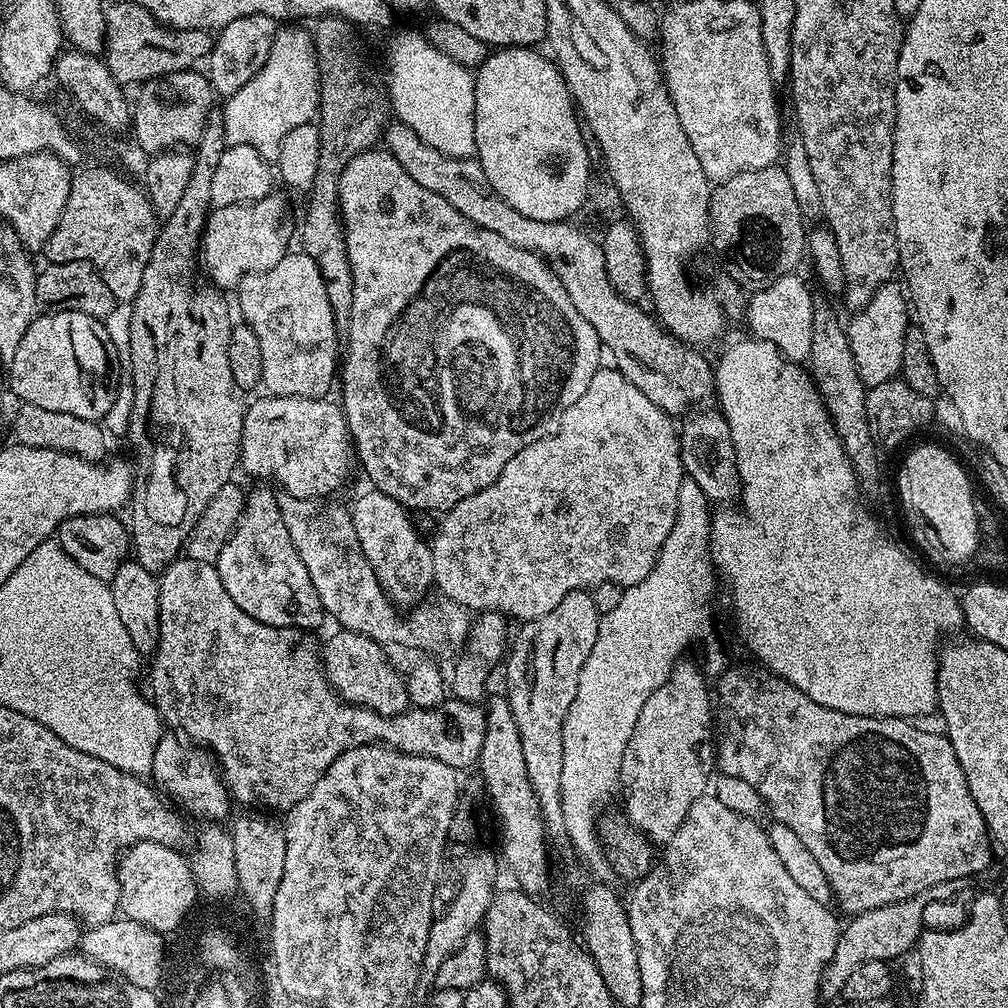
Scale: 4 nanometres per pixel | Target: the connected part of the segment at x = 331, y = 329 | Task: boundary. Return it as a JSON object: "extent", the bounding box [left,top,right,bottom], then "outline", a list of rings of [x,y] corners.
{"extent":[238,250,342,400],"outline":[[[299,250],[289,251],[282,258],[282,262],[278,262],[278,266],[270,266],[270,270],[265,272],[255,272],[249,276],[245,276],[238,285],[238,293],[240,292],[240,312],[243,323],[250,326],[250,330],[254,330],[254,335],[258,338],[258,347],[262,349],[262,388],[269,396],[293,396],[294,398],[314,398],[315,400],[323,400],[329,395],[328,391],[332,388],[332,383],[338,380],[338,353],[342,348],[342,340],[338,335],[336,327],[336,319],[332,313],[330,306],[330,298],[326,298],[326,282],[322,282],[322,274],[318,270],[318,266],[314,262],[314,258],[307,256],[305,252]]]}

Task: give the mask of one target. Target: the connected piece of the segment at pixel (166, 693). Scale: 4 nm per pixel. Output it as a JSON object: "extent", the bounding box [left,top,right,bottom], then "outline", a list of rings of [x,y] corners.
{"extent":[150,558,488,810],"outline":[[[181,558],[174,561],[170,566],[166,566],[166,570],[159,573],[158,579],[160,581],[160,597],[158,598],[158,622],[160,626],[156,634],[154,651],[150,656],[152,659],[150,672],[152,705],[155,706],[161,721],[169,729],[183,734],[191,743],[203,746],[211,753],[223,775],[224,783],[227,784],[233,801],[240,803],[241,800],[244,804],[257,804],[260,807],[257,809],[260,810],[266,810],[262,808],[281,808],[281,810],[293,808],[298,802],[302,802],[302,798],[306,798],[306,794],[310,794],[310,790],[314,790],[318,778],[322,778],[322,774],[326,774],[326,770],[330,770],[330,766],[343,752],[354,750],[358,746],[366,744],[387,744],[389,748],[397,748],[406,754],[426,756],[434,758],[438,762],[446,762],[446,766],[457,770],[468,768],[471,764],[473,767],[479,761],[482,754],[482,742],[486,742],[486,734],[488,733],[488,713],[483,703],[471,704],[465,700],[449,698],[443,700],[436,708],[409,707],[408,711],[399,712],[396,716],[383,716],[369,708],[359,708],[356,704],[345,704],[336,695],[336,691],[324,674],[322,652],[318,644],[316,648],[316,640],[312,637],[315,635],[303,628],[266,626],[266,622],[258,622],[254,618],[250,618],[250,614],[246,614],[246,610],[242,610],[242,606],[238,606],[238,602],[234,602],[234,598],[230,598],[230,594],[226,594],[226,586],[222,586],[222,578],[218,574],[215,564]]]}

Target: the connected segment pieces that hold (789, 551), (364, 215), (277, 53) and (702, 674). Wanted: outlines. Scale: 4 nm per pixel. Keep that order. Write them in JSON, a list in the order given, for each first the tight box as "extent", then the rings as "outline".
[{"extent":[710,338,964,718],"outline":[[[747,338],[748,340],[740,340],[737,344],[732,344],[720,356],[720,361],[715,361],[715,395],[718,397],[719,411],[723,412],[724,417],[728,419],[730,426],[730,434],[734,442],[734,450],[738,458],[738,474],[740,475],[740,483],[742,491],[738,506],[724,506],[713,515],[712,518],[712,533],[710,534],[710,551],[712,554],[712,563],[715,571],[724,575],[724,580],[728,583],[728,592],[732,595],[732,612],[736,615],[736,628],[740,631],[740,636],[744,639],[744,644],[761,660],[761,665],[766,666],[767,671],[773,676],[781,676],[786,682],[790,682],[798,690],[802,690],[802,694],[806,694],[810,698],[814,698],[814,702],[818,702],[822,706],[830,706],[830,710],[842,710],[842,714],[858,714],[859,716],[898,716],[901,718],[920,718],[916,716],[928,716],[937,711],[936,703],[936,666],[938,663],[938,645],[941,643],[940,636],[944,636],[947,632],[952,632],[956,627],[961,627],[964,624],[964,615],[960,609],[960,602],[957,593],[952,593],[944,584],[939,584],[932,576],[927,576],[890,537],[884,533],[884,528],[878,521],[872,517],[872,512],[867,508],[865,501],[860,494],[860,484],[856,480],[854,466],[851,465],[850,458],[847,457],[846,450],[843,449],[843,444],[839,437],[836,436],[835,426],[832,425],[832,420],[828,416],[827,408],[824,405],[823,398],[820,397],[819,390],[816,388],[815,382],[811,376],[799,363],[787,360],[786,357],[778,350],[778,346],[774,346],[774,342],[766,342],[755,338]]]},{"extent":[336,147,602,513],"outline":[[[375,147],[350,158],[350,162],[346,162],[336,183],[336,202],[340,213],[340,222],[344,225],[344,241],[350,258],[350,270],[354,274],[354,302],[346,329],[346,335],[348,335],[348,340],[346,336],[346,351],[342,356],[342,384],[344,380],[342,407],[344,417],[348,419],[348,433],[352,435],[355,459],[358,461],[359,467],[360,464],[364,467],[364,472],[368,475],[369,482],[372,483],[369,485],[375,491],[394,498],[409,510],[417,508],[420,512],[446,513],[454,506],[458,506],[458,502],[462,502],[462,498],[470,498],[470,494],[478,494],[478,490],[486,490],[486,486],[490,486],[490,482],[494,482],[498,478],[498,474],[502,474],[502,470],[506,470],[506,462],[510,462],[510,458],[514,458],[514,454],[518,454],[518,450],[526,450],[526,446],[556,433],[558,426],[562,426],[562,418],[566,414],[566,410],[570,410],[570,406],[574,406],[574,402],[578,402],[578,398],[582,398],[582,394],[586,394],[586,390],[590,386],[590,378],[594,378],[594,374],[602,367],[602,361],[600,361],[602,345],[599,336],[590,323],[586,322],[585,318],[582,318],[578,310],[575,309],[562,282],[543,257],[537,255],[536,252],[528,252],[518,246],[511,245],[510,242],[499,237],[494,230],[486,230],[482,226],[470,222],[470,218],[466,218],[466,214],[458,214],[458,210],[454,210],[454,206],[450,206],[450,202],[446,202],[446,198],[442,198],[442,194],[434,194],[434,190],[426,190],[426,186],[418,186],[418,182],[414,182],[414,178],[410,178],[410,174],[406,174],[406,170],[402,170],[398,158],[394,158],[391,152]]]},{"extent":[223,26,320,162],"outline":[[[300,26],[277,27],[270,46],[270,54],[262,70],[258,70],[258,74],[254,74],[254,78],[250,78],[250,82],[246,82],[242,90],[238,90],[223,101],[225,145],[250,146],[258,150],[263,160],[272,162],[279,157],[282,150],[282,138],[286,138],[286,134],[290,134],[294,126],[310,124],[317,119],[320,106],[320,75],[316,69],[316,57],[312,50],[312,34],[307,27],[296,27]]]},{"extent":[618,659,714,846],"outline":[[[681,659],[666,683],[646,698],[638,722],[634,722],[628,749],[622,754],[618,784],[622,792],[624,788],[623,811],[628,823],[656,846],[674,838],[678,826],[690,814],[690,806],[709,791],[713,779],[714,696],[710,684],[708,688],[705,669],[697,664]]]}]

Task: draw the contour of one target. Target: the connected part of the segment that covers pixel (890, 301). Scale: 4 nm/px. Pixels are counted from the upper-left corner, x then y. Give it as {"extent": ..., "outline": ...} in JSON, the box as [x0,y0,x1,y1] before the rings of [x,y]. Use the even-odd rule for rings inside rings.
{"extent":[846,282,910,386],"outline":[[[889,282],[882,285],[870,298],[870,302],[866,302],[866,306],[859,309],[853,315],[856,317],[846,324],[854,363],[862,382],[867,386],[894,380],[901,375],[903,342],[910,327],[910,300],[905,289],[897,284]]]}

